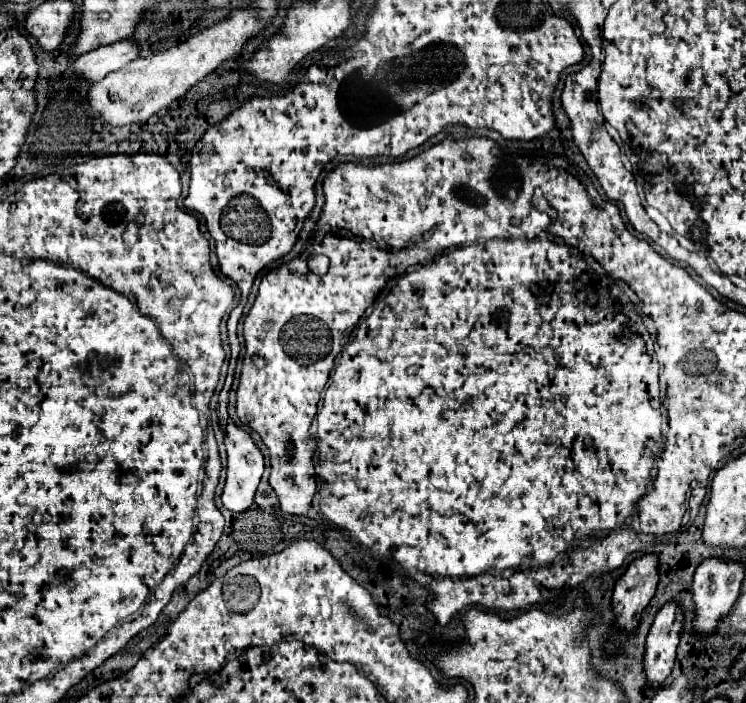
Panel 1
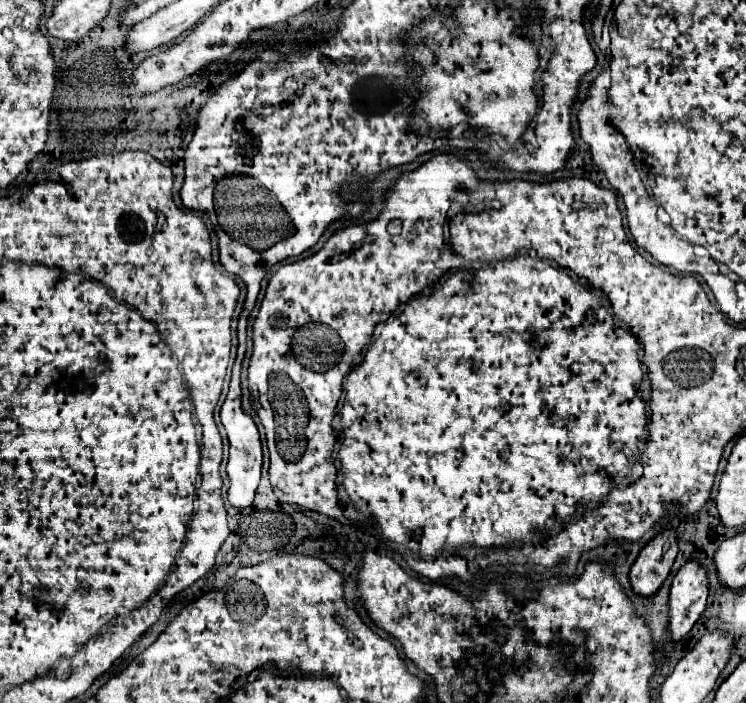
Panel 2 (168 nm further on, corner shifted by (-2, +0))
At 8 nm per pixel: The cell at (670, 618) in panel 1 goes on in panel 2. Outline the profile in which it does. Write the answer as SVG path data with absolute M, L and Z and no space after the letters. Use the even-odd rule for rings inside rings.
M698 560L682 564L670 588L670 624L674 640L684 638L702 616L708 598L706 568Z

